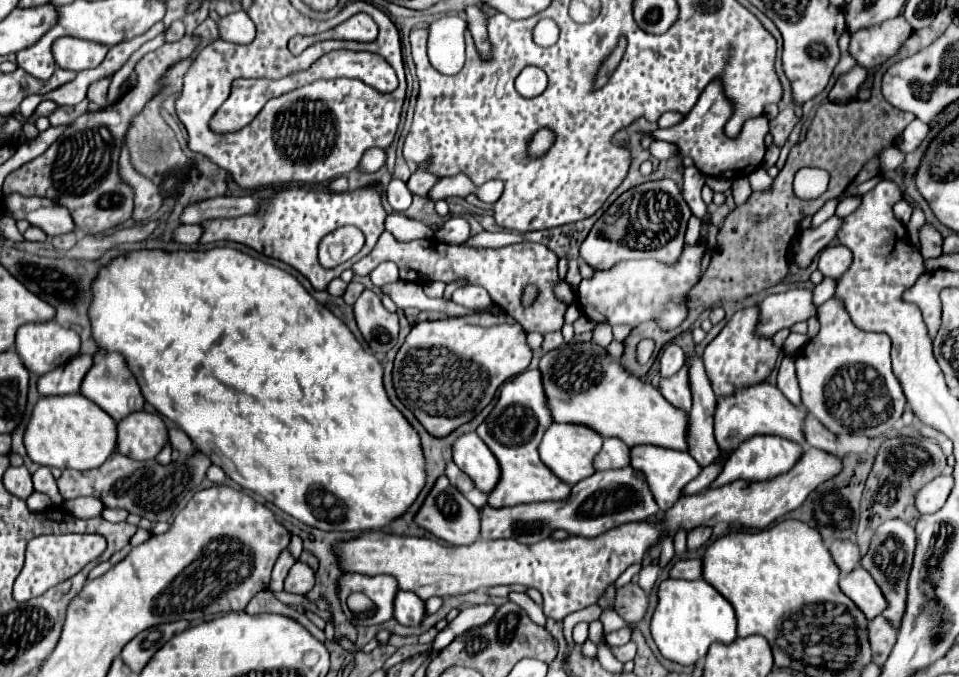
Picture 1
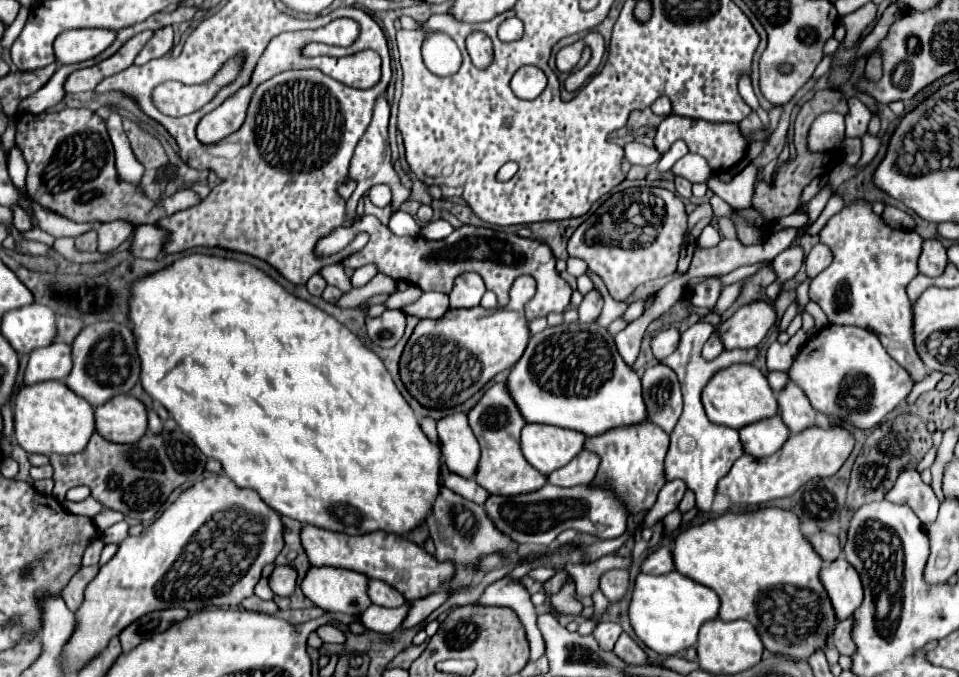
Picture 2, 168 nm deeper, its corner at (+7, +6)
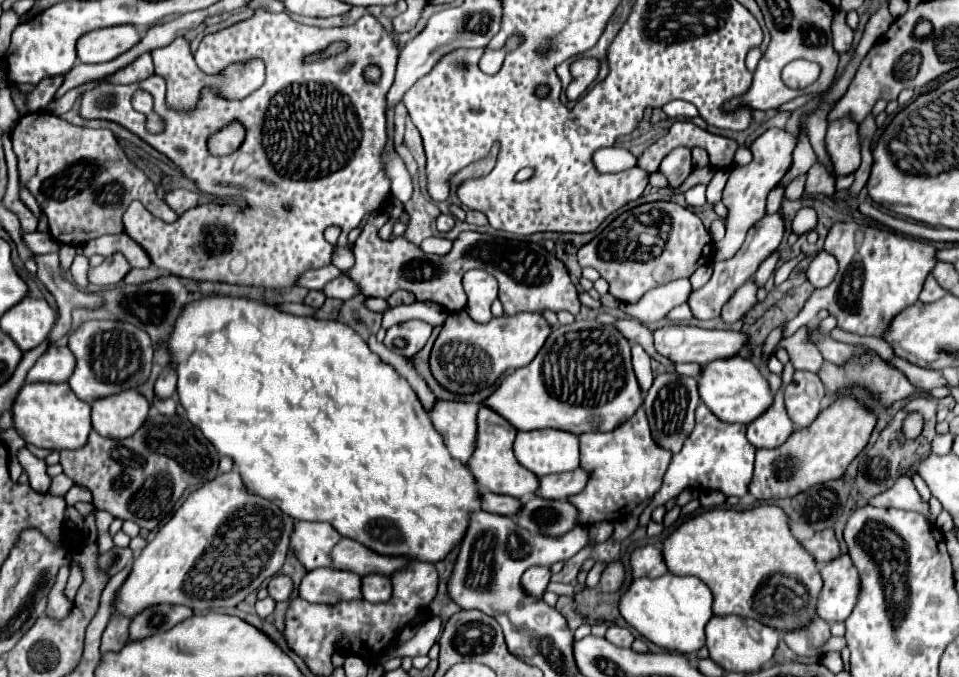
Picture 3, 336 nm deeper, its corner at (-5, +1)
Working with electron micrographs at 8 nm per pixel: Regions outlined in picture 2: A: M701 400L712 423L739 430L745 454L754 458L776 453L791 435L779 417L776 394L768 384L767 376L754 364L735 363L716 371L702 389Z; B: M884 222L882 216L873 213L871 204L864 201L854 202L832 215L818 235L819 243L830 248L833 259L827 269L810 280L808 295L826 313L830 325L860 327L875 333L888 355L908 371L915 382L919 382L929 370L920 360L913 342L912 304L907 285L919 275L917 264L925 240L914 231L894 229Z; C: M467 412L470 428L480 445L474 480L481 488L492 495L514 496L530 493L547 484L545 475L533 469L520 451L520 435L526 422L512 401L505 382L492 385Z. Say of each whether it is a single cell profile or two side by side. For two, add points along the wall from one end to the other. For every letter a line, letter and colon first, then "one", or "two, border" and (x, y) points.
A: two, border (778, 414), (745, 424), (738, 429)
B: one
C: one

